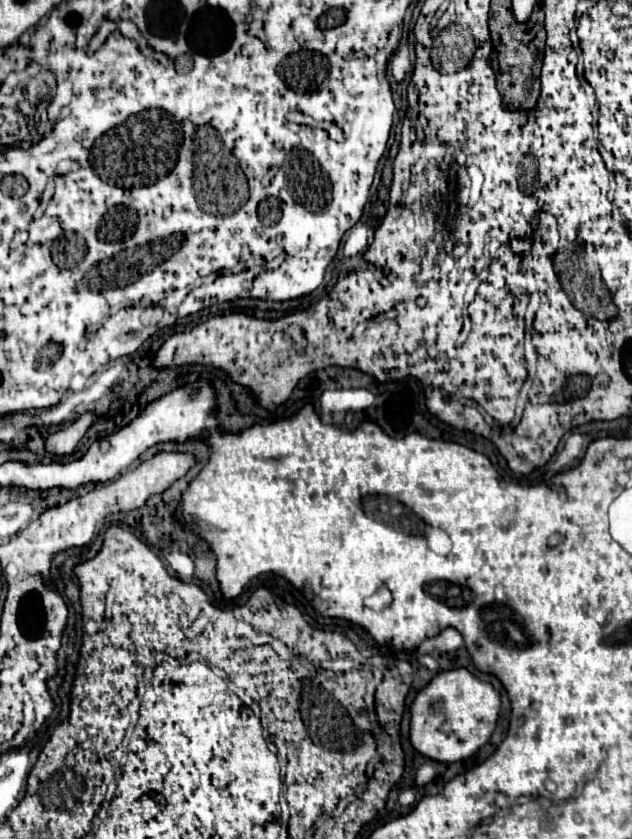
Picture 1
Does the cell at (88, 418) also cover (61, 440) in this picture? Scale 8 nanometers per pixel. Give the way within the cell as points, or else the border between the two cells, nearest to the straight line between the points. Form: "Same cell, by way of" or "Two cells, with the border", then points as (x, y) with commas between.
Same cell, by way of (74, 429)

